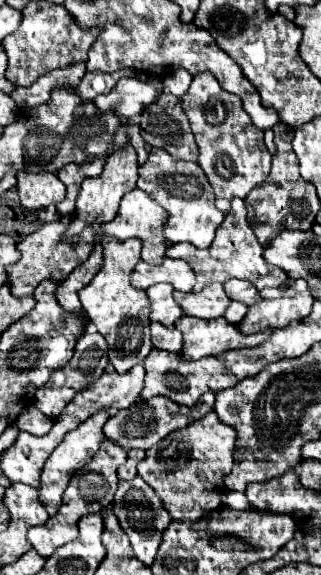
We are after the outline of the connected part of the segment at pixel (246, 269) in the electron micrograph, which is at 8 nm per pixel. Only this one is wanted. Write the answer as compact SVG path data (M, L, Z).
M235 197L231 201L231 210L226 215L224 222L217 228L215 240L207 250L199 250L187 242L181 244L173 244L167 248L167 258L179 258L185 260L191 270L199 276L197 282L197 290L203 288L209 280L215 282L227 282L231 278L239 278L239 280L249 280L255 284L257 290L263 290L267 286L279 286L287 280L287 274L281 268L269 268L265 258L263 258L263 248L261 244L255 240L255 234L251 230L251 226L247 224L247 220L239 220L247 218L247 209L245 200Z

